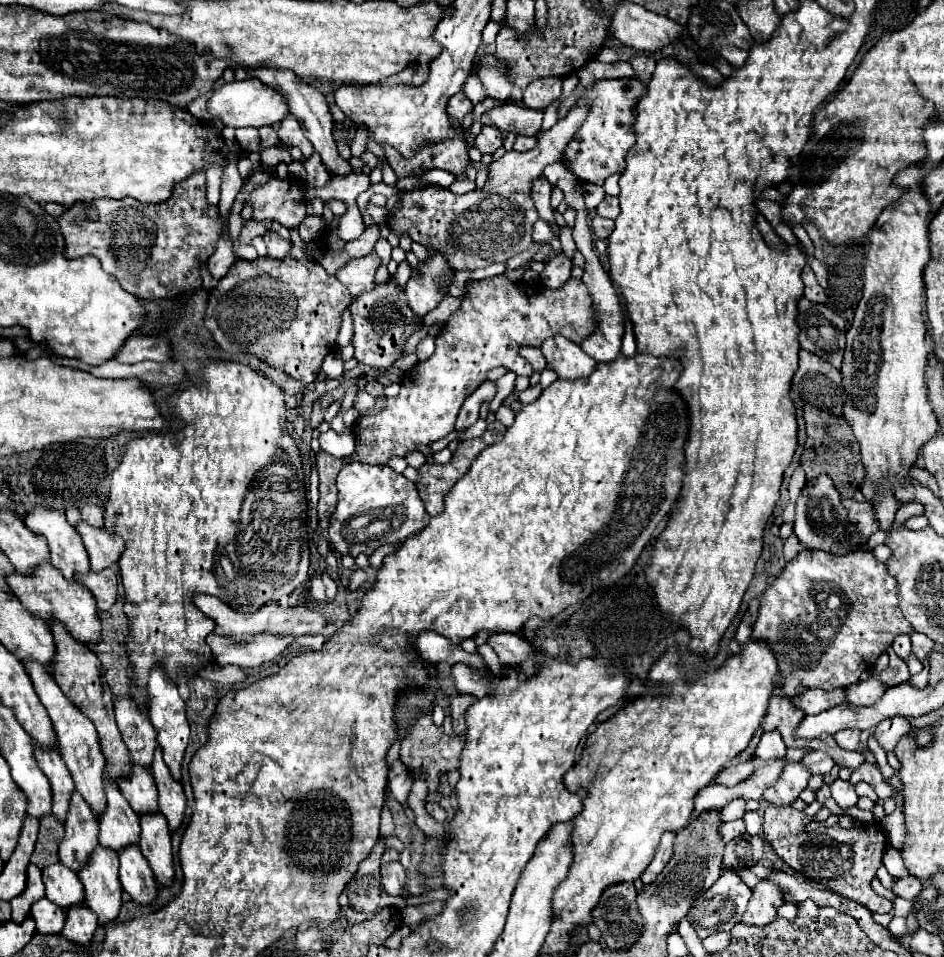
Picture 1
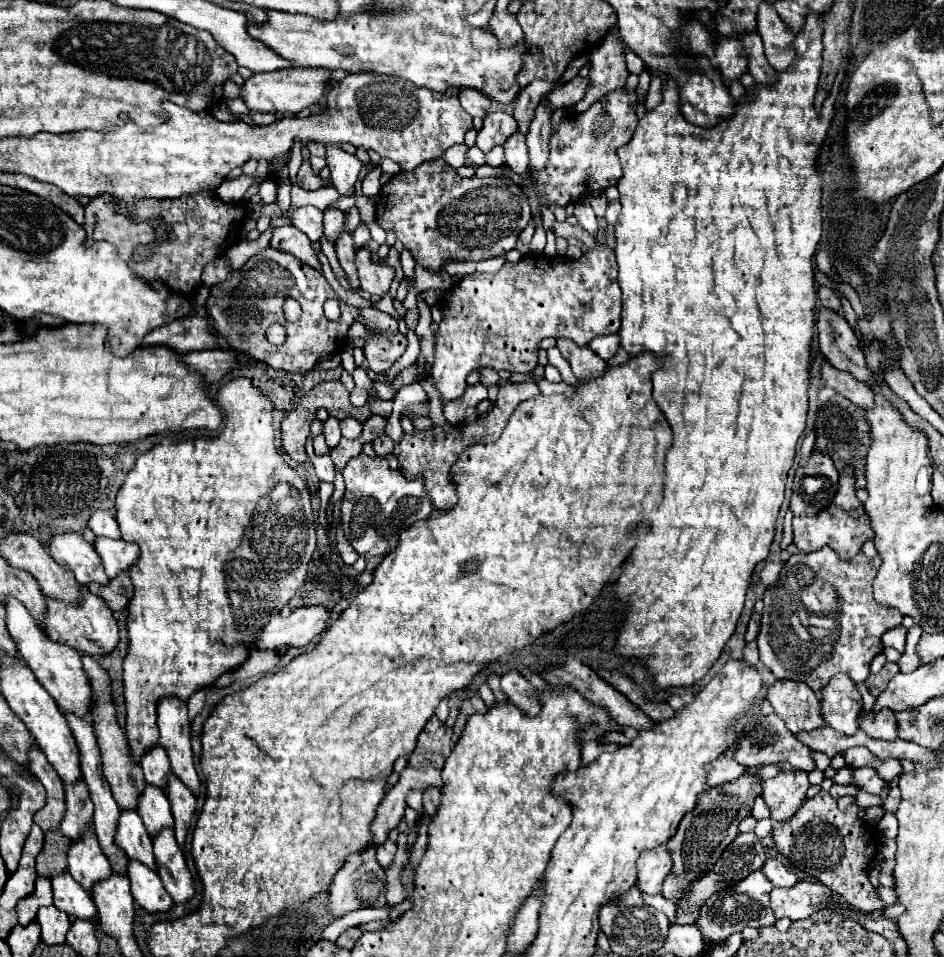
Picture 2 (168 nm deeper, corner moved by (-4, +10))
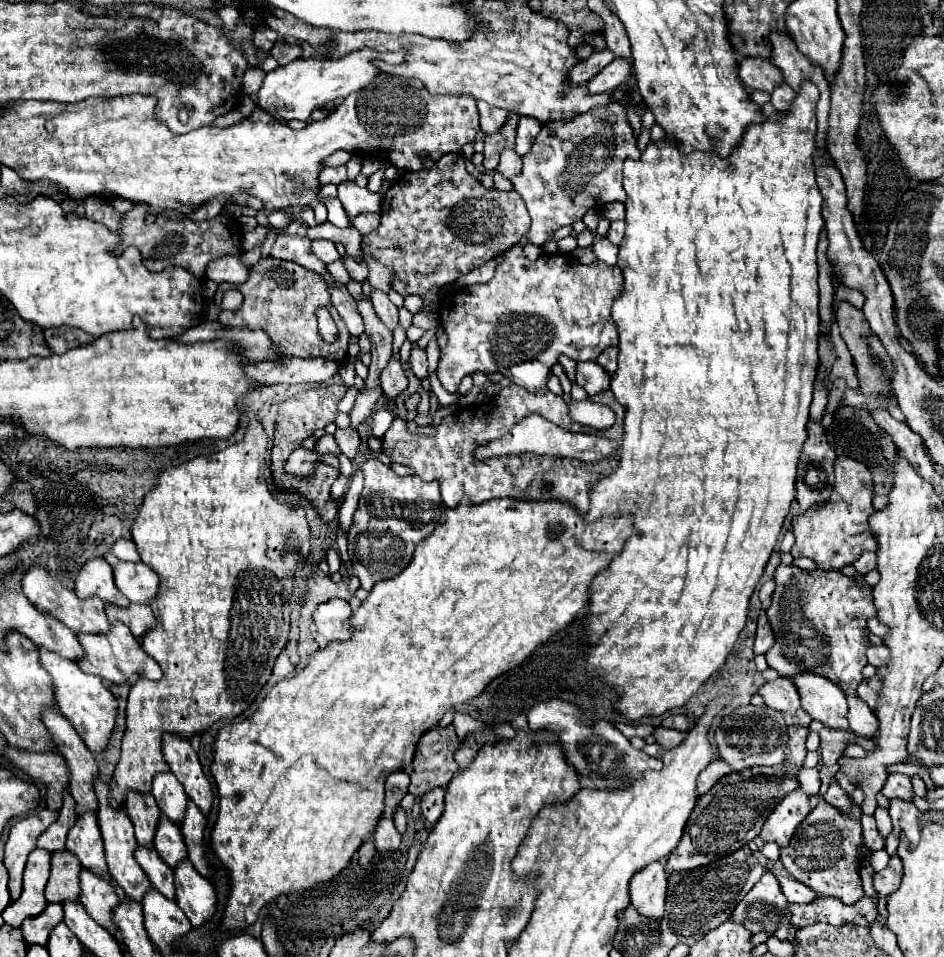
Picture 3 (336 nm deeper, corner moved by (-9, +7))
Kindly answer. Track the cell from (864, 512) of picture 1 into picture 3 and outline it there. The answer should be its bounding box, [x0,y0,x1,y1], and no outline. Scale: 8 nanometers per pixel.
[792,457,876,571]

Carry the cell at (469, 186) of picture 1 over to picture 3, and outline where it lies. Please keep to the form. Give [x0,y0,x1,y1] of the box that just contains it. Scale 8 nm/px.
[510,101,640,247]

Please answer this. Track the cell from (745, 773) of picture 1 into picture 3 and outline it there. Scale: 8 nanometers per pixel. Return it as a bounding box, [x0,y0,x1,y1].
[698,759,732,795]

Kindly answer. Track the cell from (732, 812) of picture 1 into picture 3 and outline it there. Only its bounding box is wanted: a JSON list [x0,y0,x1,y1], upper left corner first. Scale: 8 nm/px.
[798,769,820,795]

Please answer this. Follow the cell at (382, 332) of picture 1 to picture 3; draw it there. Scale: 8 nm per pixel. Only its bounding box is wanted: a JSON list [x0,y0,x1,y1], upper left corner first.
[380,357,408,397]

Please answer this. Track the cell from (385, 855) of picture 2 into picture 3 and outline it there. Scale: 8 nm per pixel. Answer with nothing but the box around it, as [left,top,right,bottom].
[374,817,400,853]

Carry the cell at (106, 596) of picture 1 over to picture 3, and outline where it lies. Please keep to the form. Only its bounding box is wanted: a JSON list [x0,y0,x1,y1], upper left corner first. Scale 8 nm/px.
[106,603,156,637]

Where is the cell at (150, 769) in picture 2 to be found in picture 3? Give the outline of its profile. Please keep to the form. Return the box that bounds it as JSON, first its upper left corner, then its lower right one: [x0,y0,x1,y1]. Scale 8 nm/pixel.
[152,771,188,823]

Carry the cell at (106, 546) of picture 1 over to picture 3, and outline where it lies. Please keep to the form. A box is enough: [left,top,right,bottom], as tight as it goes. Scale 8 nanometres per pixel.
[114,561,158,603]

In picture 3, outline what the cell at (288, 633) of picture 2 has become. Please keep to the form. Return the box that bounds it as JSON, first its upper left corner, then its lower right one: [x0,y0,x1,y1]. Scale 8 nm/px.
[312,599,350,643]

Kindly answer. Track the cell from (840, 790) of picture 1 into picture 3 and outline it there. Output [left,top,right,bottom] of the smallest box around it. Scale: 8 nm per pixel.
[882,773,912,801]

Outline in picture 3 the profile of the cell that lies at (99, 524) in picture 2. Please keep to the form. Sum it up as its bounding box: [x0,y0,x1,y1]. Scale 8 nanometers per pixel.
[112,539,140,561]

